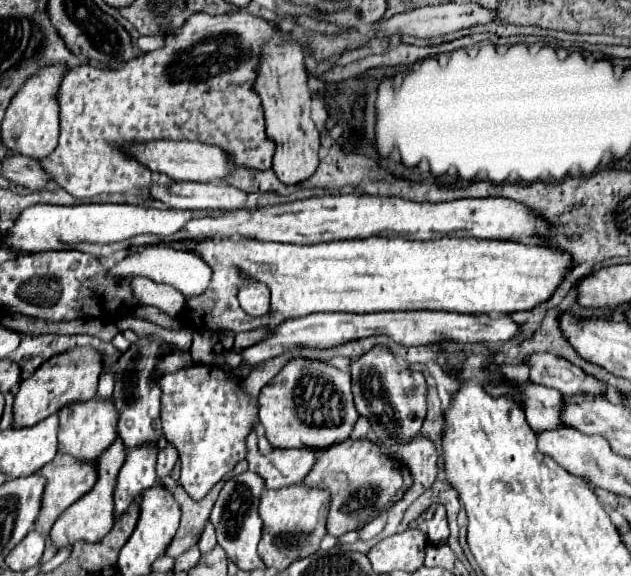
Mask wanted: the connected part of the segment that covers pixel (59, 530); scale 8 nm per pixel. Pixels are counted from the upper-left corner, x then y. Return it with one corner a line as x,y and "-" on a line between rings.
116,440
98,458
98,482
96,482
96,486
86,496
82,496
80,500
76,500
54,522
54,526
48,532
48,536
50,536
50,540
52,540
52,544
56,548
72,546
78,540
82,540
82,542
98,542
100,538
104,538
112,530
112,526
114,526
114,520
112,520
112,492
114,492
114,484
116,484
116,476
118,476
120,464
124,464
124,458
126,458
126,450
124,450
124,444
120,444
120,440

